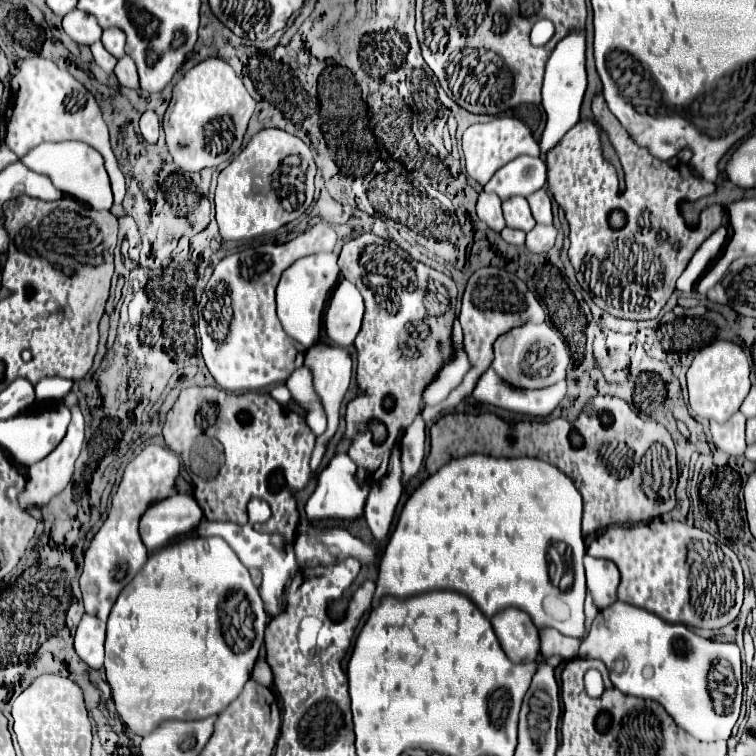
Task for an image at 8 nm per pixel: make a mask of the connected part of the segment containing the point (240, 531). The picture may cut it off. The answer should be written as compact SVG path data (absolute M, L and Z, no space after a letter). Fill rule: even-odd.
M202 519L198 527L200 537L222 537L238 555L238 559L246 567L258 567L262 569L262 585L260 585L260 597L264 601L264 609L270 617L280 615L286 609L286 589L292 581L292 575L298 571L298 561L294 553L294 541L286 545L284 535L268 535L268 533L258 533L252 529L252 525L236 525L236 523L224 523L224 521L206 521Z

